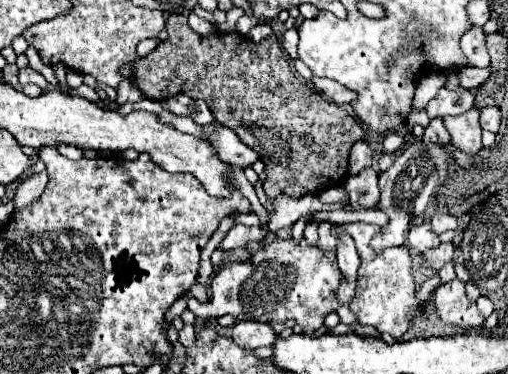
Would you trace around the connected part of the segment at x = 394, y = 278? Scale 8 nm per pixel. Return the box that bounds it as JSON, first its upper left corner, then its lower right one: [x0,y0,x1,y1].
[339,222,415,338]

